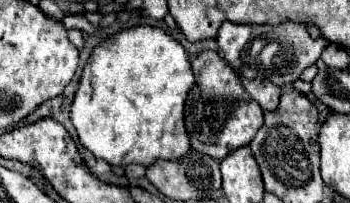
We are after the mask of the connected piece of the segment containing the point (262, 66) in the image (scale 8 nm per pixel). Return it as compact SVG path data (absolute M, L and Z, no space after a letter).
M223 22L217 34L219 50L225 62L239 70L245 78L267 78L273 84L289 84L299 78L299 74L319 60L319 54L329 42L325 38L313 40L305 26L297 22L281 22L277 26L269 24L233 24Z

